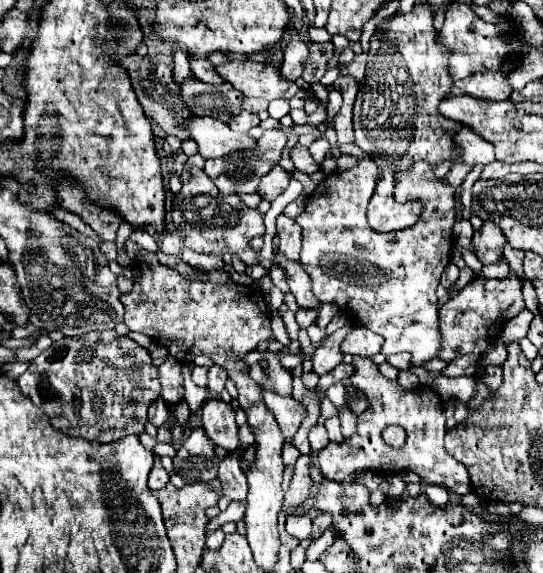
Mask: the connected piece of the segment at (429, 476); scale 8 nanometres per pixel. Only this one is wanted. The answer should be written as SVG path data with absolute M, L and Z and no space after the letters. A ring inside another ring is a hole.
M353 358L355 374L351 376L353 386L359 390L367 392L367 400L371 402L371 408L365 410L359 416L359 426L357 432L345 440L345 444L329 444L325 450L321 450L317 456L319 460L319 470L323 472L325 478L343 482L347 480L355 470L375 470L381 474L389 472L415 472L419 474L425 482L429 484L439 484L445 486L449 492L463 496L471 492L471 482L467 468L457 462L451 454L447 454L443 446L443 438L447 432L447 418L443 410L443 400L433 392L431 388L427 390L413 390L407 392L403 390L397 380L387 380L381 376L377 364L373 364L369 358ZM387 426L401 426L407 434L403 448L389 448L389 444L383 442L381 432Z

